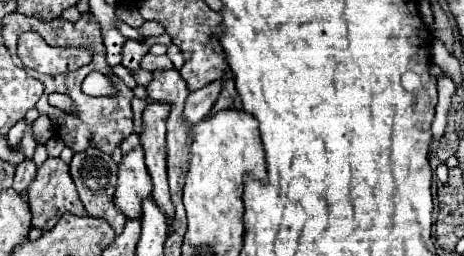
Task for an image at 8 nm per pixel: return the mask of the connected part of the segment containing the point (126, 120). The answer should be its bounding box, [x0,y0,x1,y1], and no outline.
[29,71,133,155]

